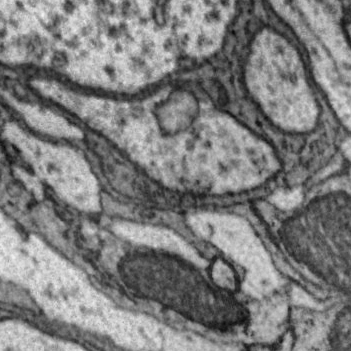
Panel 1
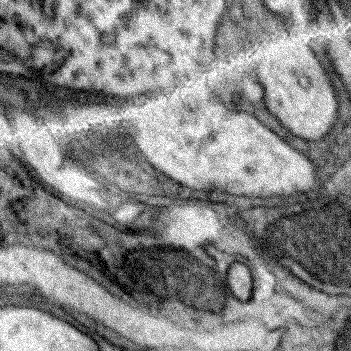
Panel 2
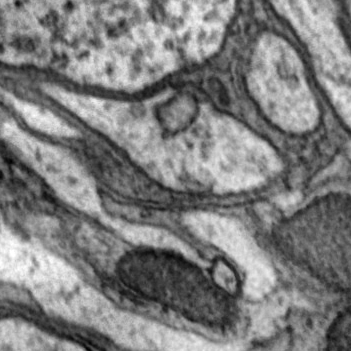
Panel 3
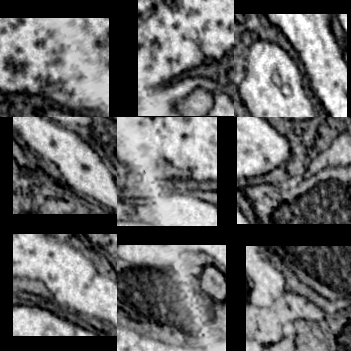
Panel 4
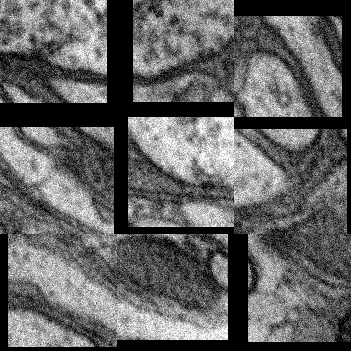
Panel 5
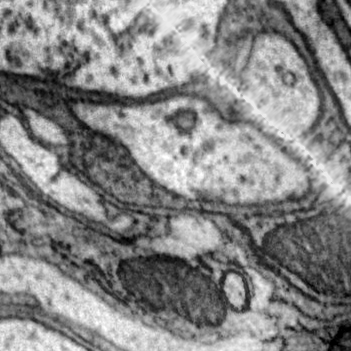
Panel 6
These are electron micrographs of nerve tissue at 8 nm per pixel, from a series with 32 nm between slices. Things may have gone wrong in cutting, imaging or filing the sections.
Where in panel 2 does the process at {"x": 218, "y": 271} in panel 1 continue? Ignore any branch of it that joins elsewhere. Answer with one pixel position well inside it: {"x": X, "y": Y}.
{"x": 240, "y": 278}

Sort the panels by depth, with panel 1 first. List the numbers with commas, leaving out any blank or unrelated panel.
1, 3, 4, 5, 6, 2

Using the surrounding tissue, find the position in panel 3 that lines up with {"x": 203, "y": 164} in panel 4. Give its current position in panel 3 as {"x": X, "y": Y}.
{"x": 223, "y": 180}

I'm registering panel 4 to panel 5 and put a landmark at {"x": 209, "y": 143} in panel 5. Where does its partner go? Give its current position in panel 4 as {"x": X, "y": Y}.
{"x": 178, "y": 135}

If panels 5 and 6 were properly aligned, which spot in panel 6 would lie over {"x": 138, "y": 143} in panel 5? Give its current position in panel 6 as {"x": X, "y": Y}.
{"x": 133, "y": 158}

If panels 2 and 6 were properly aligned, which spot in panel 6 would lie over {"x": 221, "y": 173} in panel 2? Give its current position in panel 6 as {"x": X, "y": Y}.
{"x": 217, "y": 183}

